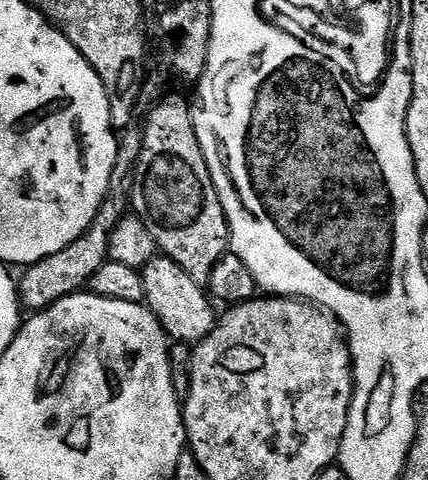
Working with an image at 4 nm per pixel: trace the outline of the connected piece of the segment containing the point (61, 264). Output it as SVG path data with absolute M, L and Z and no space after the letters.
M128 127L119 134L118 155L114 163L114 171L110 175L110 187L100 204L100 210L94 215L90 227L74 243L62 247L62 251L54 251L54 255L46 255L40 261L27 266L18 277L18 300L25 310L43 311L51 305L61 304L65 299L81 292L91 282L92 277L109 260L108 248L110 235L120 218L130 209L132 196L132 176L136 170L136 160L142 149L143 132L139 128Z

